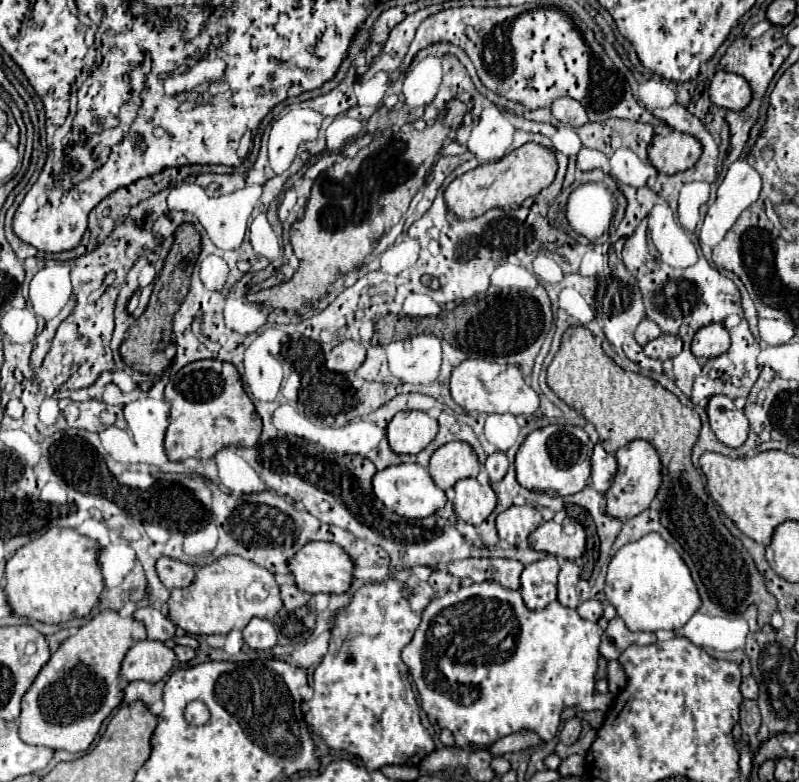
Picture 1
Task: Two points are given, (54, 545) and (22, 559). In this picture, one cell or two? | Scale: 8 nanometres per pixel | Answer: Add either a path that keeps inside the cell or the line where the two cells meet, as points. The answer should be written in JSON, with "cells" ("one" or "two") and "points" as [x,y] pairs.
{"cells":"one","points":[[41,558]]}

